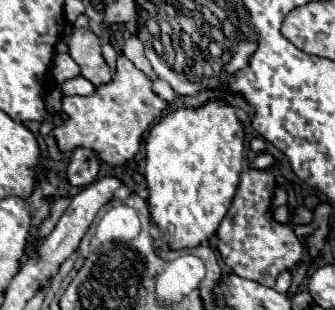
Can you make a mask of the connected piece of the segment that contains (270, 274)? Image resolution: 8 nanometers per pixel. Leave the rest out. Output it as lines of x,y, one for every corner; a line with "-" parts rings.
274,164
270,170
264,172
254,168
242,172
234,202
218,228
218,240
220,240
218,250
224,262
232,268
232,272
236,276
264,284
268,288
274,288
276,276
282,270
292,270
302,258
302,244
298,242
292,226
278,224
272,220
270,198
276,186
276,178
274,178
276,168
278,164

